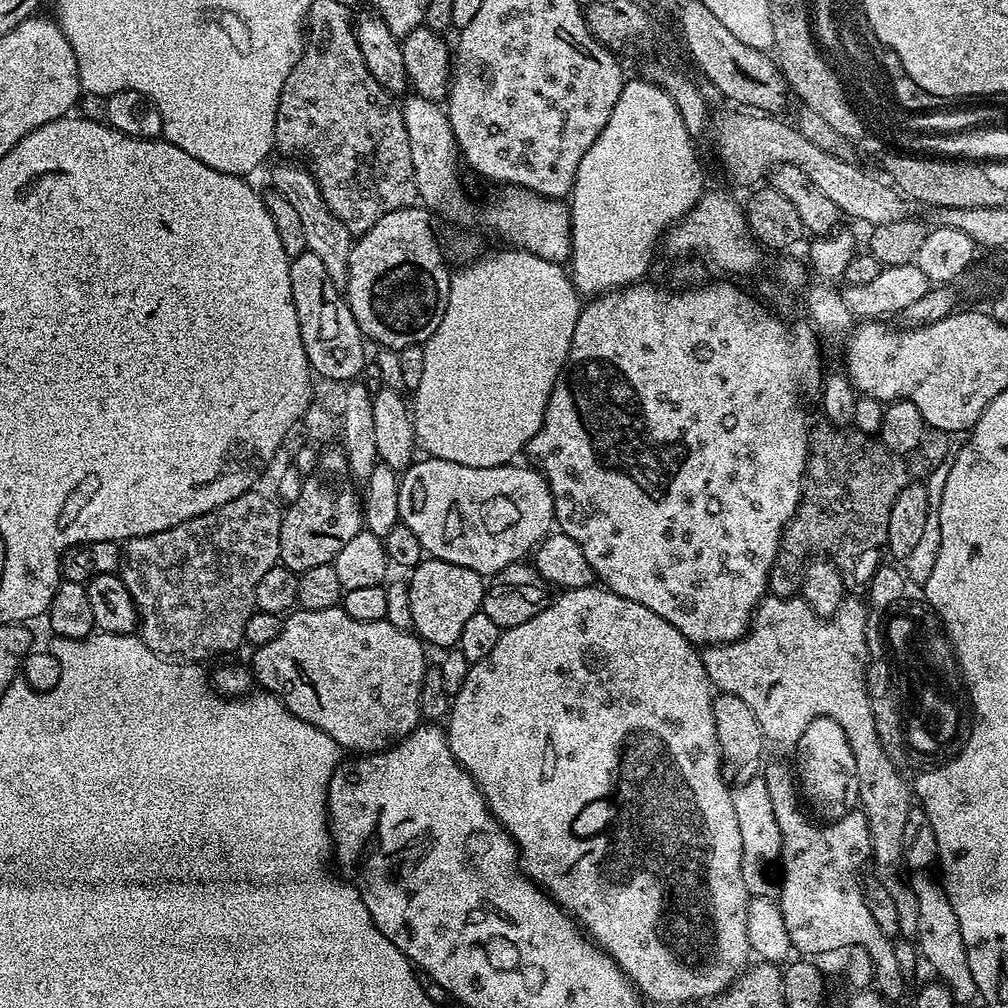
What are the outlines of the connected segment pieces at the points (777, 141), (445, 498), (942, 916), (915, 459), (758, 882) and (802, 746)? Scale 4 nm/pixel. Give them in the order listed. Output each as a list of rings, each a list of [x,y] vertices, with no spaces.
[[[732,111],[736,112],[724,112],[717,120],[715,117],[710,128],[710,140],[716,143],[716,152],[728,167],[728,176],[734,183],[759,185],[759,180],[763,176],[765,179],[777,164],[793,164],[804,171],[806,178],[810,178],[810,182],[814,182],[814,186],[818,186],[818,190],[822,190],[822,194],[826,194],[826,198],[830,198],[845,217],[853,216],[856,220],[865,220],[868,226],[875,226],[903,220],[909,215],[905,197],[891,183],[883,184],[870,173],[863,172],[859,163],[843,161],[814,146],[791,123],[783,124],[772,114]]]
[[[423,459],[408,465],[400,476],[398,510],[400,523],[414,530],[431,559],[454,562],[454,566],[466,566],[466,570],[491,578],[506,566],[523,561],[527,557],[524,555],[527,552],[529,555],[553,531],[556,511],[552,487],[543,472],[535,467],[519,468],[519,463],[513,462],[493,468],[475,468],[458,466],[458,462]]]
[[[920,870],[910,880],[914,898],[918,898],[918,926],[916,927],[915,943],[921,957],[937,972],[939,983],[948,988],[955,1003],[962,1006],[972,999],[977,999],[974,974],[970,974],[970,958],[966,950],[966,942],[962,942],[962,929],[958,926],[958,918],[954,914],[954,906],[946,898],[941,881],[932,877],[928,870]]]
[[[823,426],[811,433],[810,443],[808,445],[808,465],[804,471],[804,489],[800,495],[800,505],[796,507],[796,512],[792,516],[791,522],[784,528],[784,533],[780,539],[778,546],[778,554],[774,558],[774,566],[768,575],[768,592],[773,596],[795,596],[799,593],[800,583],[804,581],[804,567],[808,564],[809,560],[813,559],[814,554],[823,554],[827,559],[831,560],[836,568],[847,578],[849,581],[857,580],[860,586],[867,585],[868,581],[872,579],[873,574],[877,572],[882,563],[882,557],[885,555],[888,547],[888,531],[890,530],[890,510],[894,510],[894,498],[898,494],[902,494],[902,490],[906,490],[906,486],[910,486],[914,482],[923,481],[924,476],[928,476],[940,463],[943,465],[949,459],[950,451],[948,452],[948,440],[950,440],[949,433],[937,432],[935,430],[929,431],[925,435],[924,441],[920,443],[920,447],[915,452],[907,456],[898,452],[892,452],[881,440],[875,435],[867,432],[858,432],[855,428],[849,426],[846,428],[834,428],[831,426]]]
[[[757,774],[753,780],[740,784],[732,792],[734,814],[738,817],[738,830],[742,833],[742,876],[744,888],[749,897],[768,896],[774,888],[774,873],[778,868],[784,847],[782,846],[782,830],[778,828],[778,818],[774,814],[774,802],[770,802],[770,790],[766,786],[763,775]]]
[[[829,716],[817,718],[806,730],[806,734],[798,738],[794,755],[796,755],[795,775],[798,777],[799,791],[807,803],[808,800],[812,803],[812,808],[821,816],[817,816],[821,821],[837,820],[857,807],[860,799],[858,762],[854,762],[854,750],[850,750],[846,730],[842,730],[842,726],[834,722],[834,718]]]

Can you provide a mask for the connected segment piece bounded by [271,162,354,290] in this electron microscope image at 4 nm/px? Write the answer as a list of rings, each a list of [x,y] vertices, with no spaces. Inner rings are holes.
[[[292,163],[296,164],[280,164],[273,170],[271,187],[281,192],[286,202],[290,202],[294,210],[298,210],[298,218],[302,218],[302,230],[306,230],[308,251],[318,254],[334,286],[338,286],[341,290],[347,289],[348,263],[350,262],[350,250],[354,243],[352,232],[329,210],[311,171],[303,163]]]

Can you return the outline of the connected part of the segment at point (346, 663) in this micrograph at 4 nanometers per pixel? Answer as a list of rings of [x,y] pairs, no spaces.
[[[340,606],[327,608],[326,610],[300,608],[287,613],[283,617],[278,638],[274,638],[271,642],[266,642],[266,646],[257,648],[251,653],[253,656],[252,664],[250,663],[250,672],[254,677],[255,683],[257,680],[260,683],[257,685],[263,691],[279,696],[294,715],[306,722],[310,722],[310,726],[320,728],[326,734],[330,734],[330,738],[334,738],[334,742],[340,745],[341,749],[348,751],[349,748],[352,754],[371,754],[373,752],[387,752],[388,749],[407,738],[421,723],[420,695],[422,694],[424,673],[430,667],[429,661],[424,661],[424,651],[426,651],[426,645],[416,635],[415,631],[394,626],[389,619],[379,620],[378,622],[358,622],[354,618],[350,618],[350,614],[346,614],[343,607]]]

